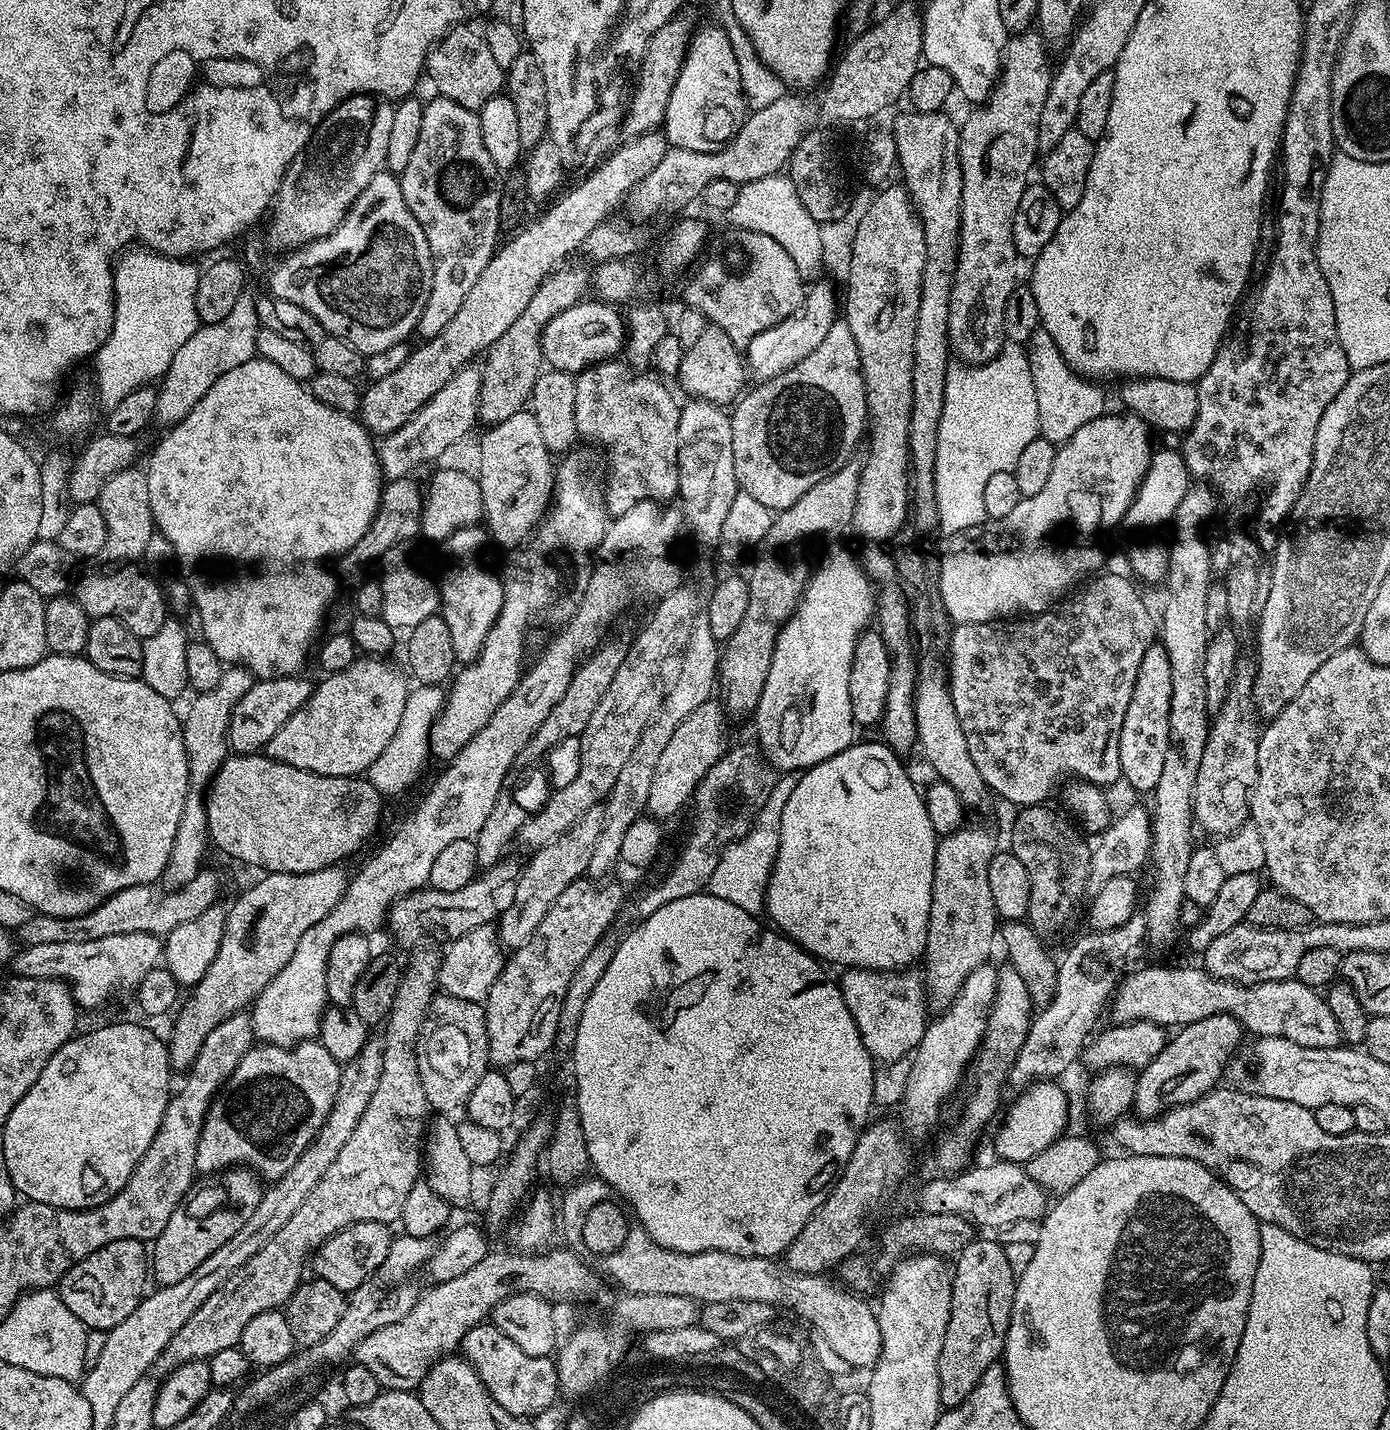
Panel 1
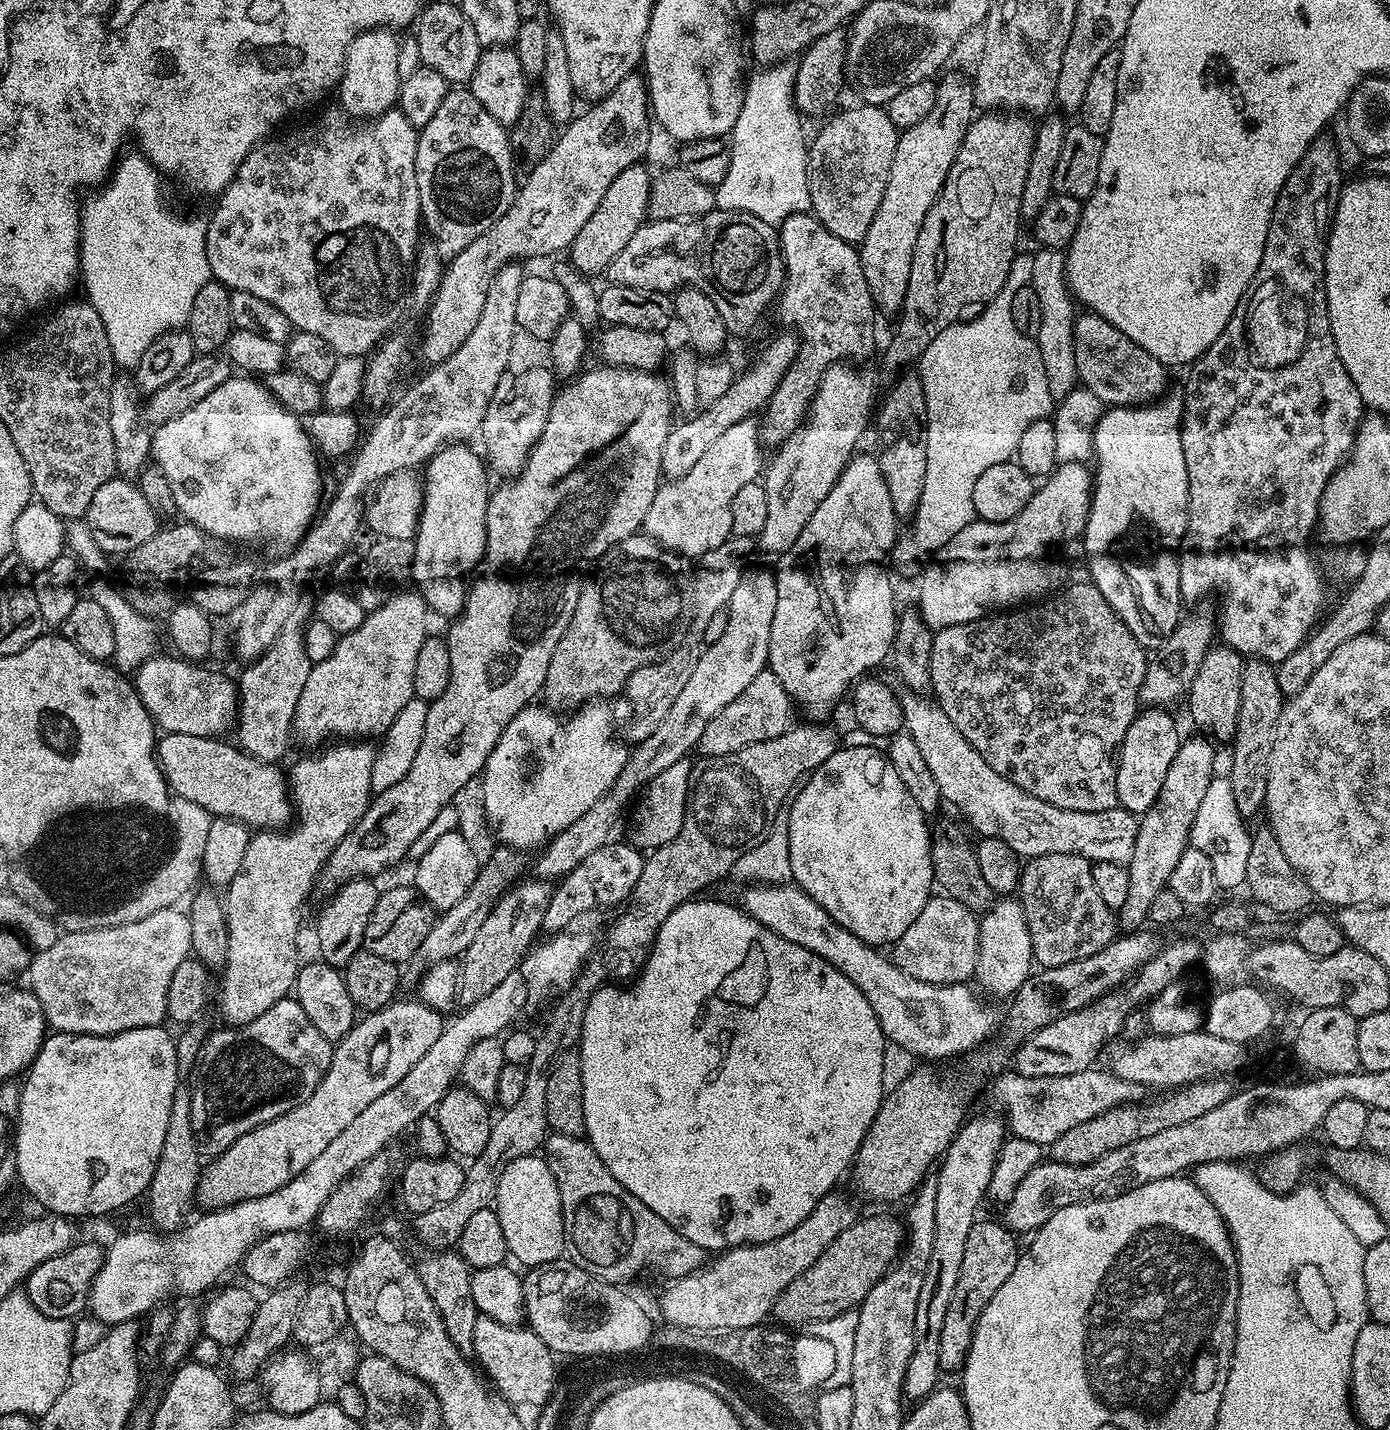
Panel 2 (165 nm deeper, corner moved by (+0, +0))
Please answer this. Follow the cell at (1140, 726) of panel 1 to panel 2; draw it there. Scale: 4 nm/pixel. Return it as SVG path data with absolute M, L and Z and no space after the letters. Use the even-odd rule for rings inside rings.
M1145 707L1137 711L1130 722L1130 730L1126 730L1116 766L1116 799L1119 807L1127 812L1143 814L1154 806L1166 770L1170 770L1170 762L1174 762L1174 754L1178 754L1182 733L1176 729L1176 720L1168 712L1163 707Z

